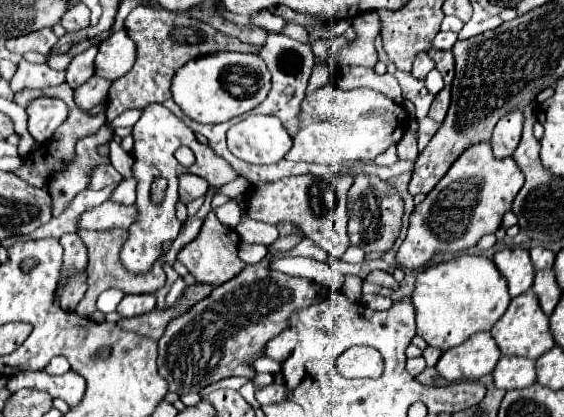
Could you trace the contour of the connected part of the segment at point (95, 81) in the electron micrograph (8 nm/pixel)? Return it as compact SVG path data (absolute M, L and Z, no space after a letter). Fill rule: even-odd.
M94 74L86 84L78 86L74 90L74 102L78 104L78 108L82 108L84 112L90 112L92 108L96 108L102 102L102 96L108 94L110 88L110 80Z

